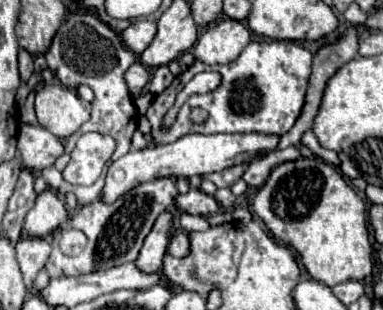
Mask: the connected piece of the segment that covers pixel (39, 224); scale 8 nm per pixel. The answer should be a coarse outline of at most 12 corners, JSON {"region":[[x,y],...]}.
{"region":[[52,189],[38,195],[24,229],[46,237],[68,219],[62,199]]}

